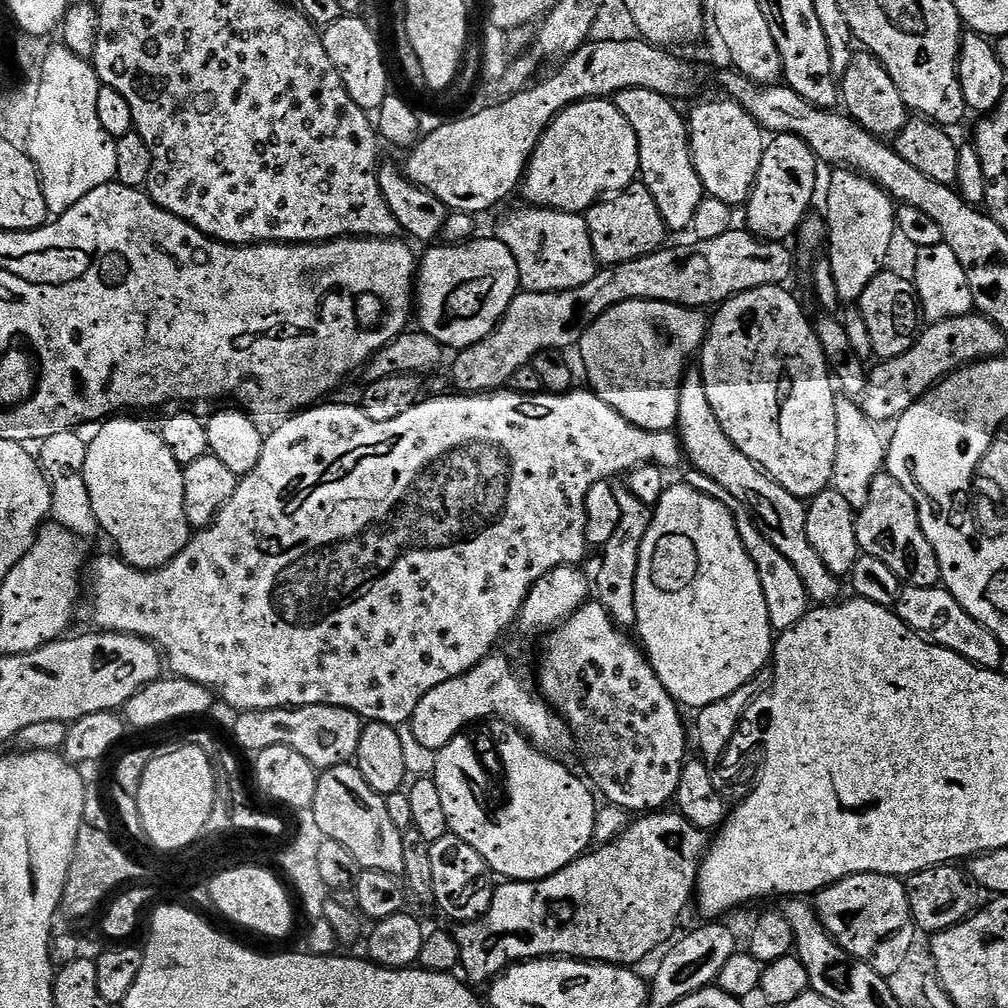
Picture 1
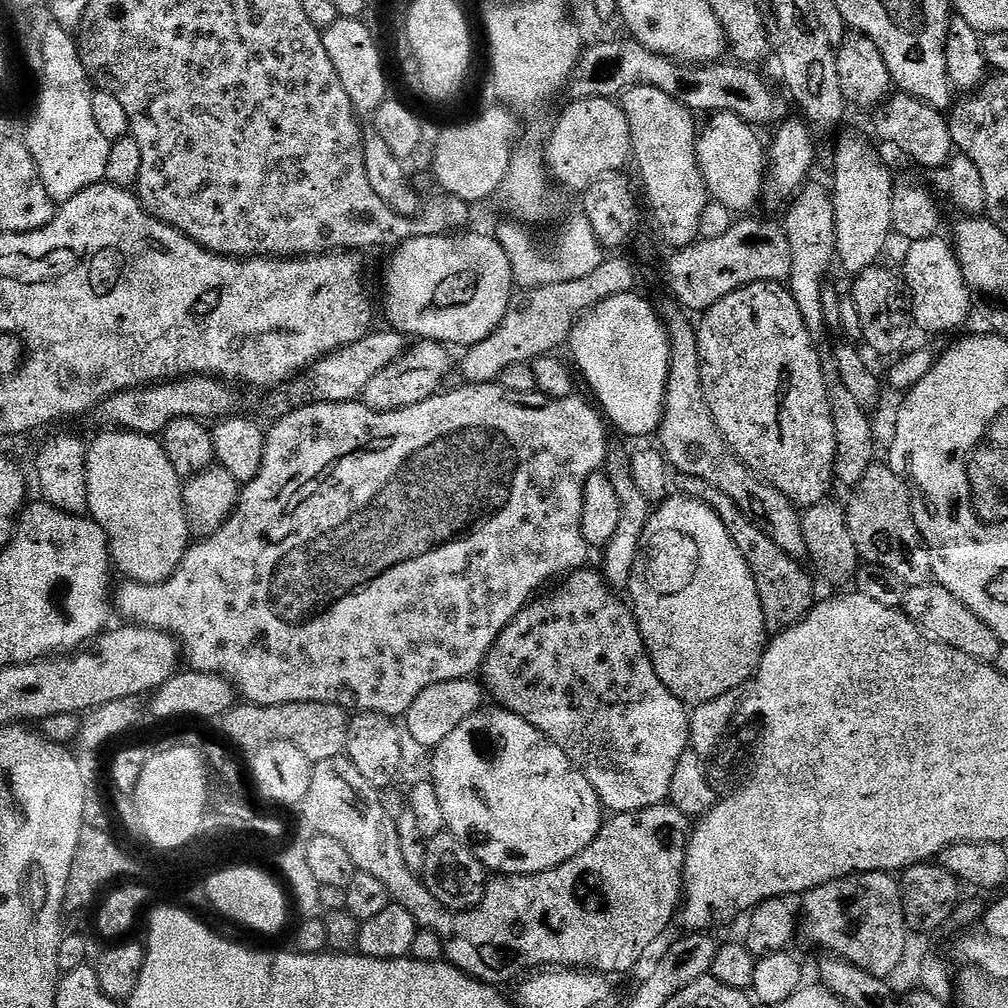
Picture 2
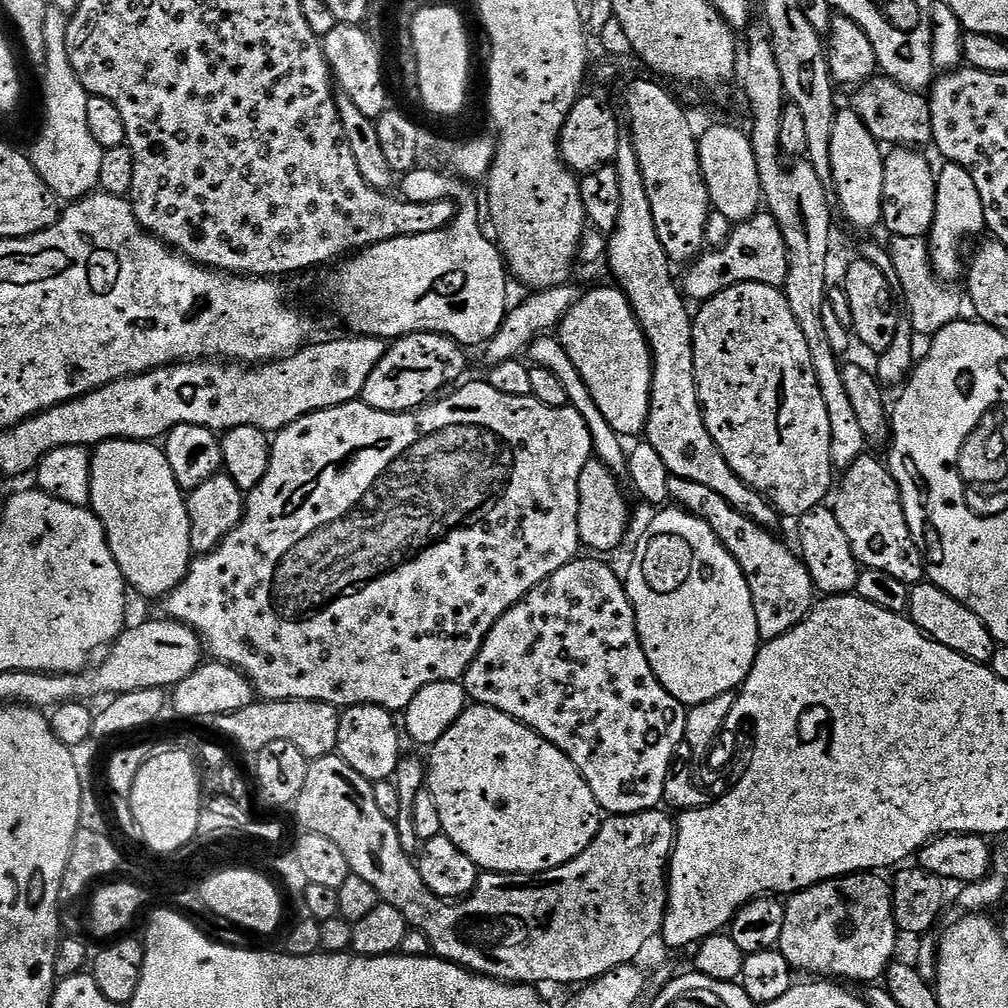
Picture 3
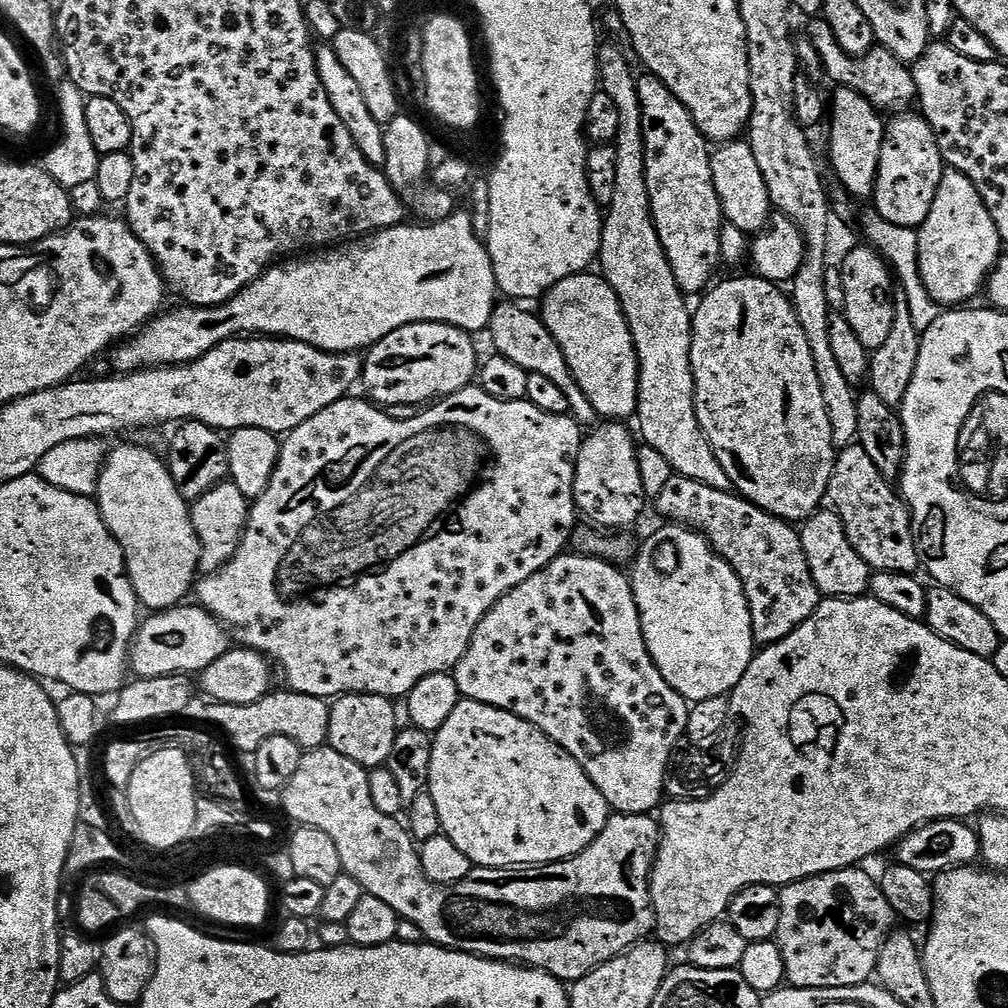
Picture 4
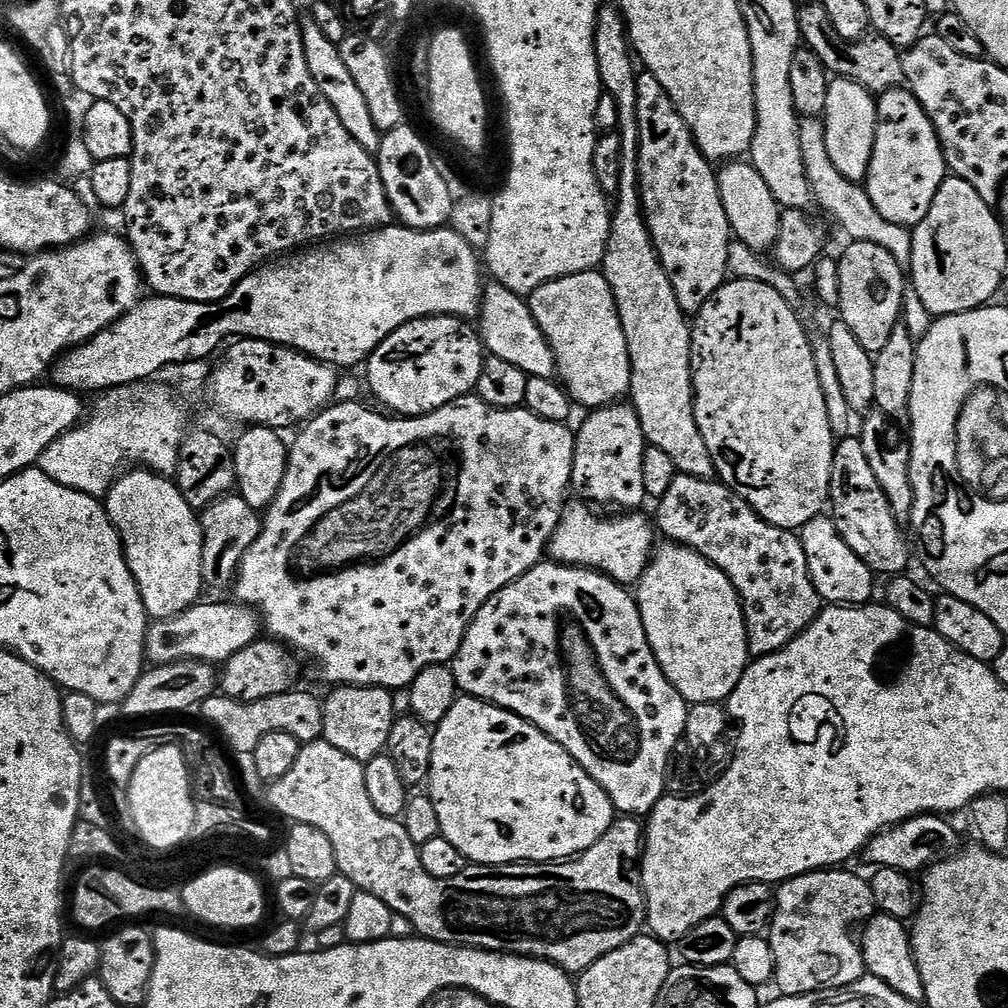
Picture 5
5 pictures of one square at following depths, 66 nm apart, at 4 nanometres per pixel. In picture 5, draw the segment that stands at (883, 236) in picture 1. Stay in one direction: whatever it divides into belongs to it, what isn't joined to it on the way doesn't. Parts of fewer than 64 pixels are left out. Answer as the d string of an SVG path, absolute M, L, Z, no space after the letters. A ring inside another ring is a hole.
M843 78L829 79L822 117L826 150L830 154L830 162L834 162L838 169L838 174L855 184L860 184L868 176L876 133L876 102L877 97L858 86L858 82Z

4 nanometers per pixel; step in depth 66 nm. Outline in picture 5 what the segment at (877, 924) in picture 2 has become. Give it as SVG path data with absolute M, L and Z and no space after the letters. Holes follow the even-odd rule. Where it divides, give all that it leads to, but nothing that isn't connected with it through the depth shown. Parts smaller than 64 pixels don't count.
M843 867L825 868L818 872L807 872L798 878L790 878L774 892L772 923L767 930L770 950L774 950L774 988L780 996L805 996L811 992L822 992L825 988L844 988L866 975L864 952L859 943L852 940L851 924L859 925L877 915L872 885L867 879L844 872Z

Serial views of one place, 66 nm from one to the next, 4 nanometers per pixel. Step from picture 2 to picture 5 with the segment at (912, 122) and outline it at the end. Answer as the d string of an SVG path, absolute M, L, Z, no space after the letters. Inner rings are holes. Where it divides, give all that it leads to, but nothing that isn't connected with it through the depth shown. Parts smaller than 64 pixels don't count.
M812 2L805 8L803 5L799 9L799 14L800 38L803 47L810 49L822 62L824 69L833 77L858 82L858 86L862 86L867 92L873 94L888 92L904 84L904 75L900 65L901 49L891 44L886 37L869 34L855 42L843 40L841 36L836 35L834 26L830 26L830 18L819 2Z

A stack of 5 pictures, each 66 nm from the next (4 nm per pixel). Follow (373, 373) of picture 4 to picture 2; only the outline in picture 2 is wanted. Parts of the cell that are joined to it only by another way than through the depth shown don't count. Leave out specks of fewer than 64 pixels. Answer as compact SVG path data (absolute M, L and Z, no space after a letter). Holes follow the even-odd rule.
M420 340L419 342L407 349L400 359L395 360L390 366L386 366L386 370L382 370L382 374L377 374L376 377L370 378L370 386L366 386L362 403L370 410L375 412L397 412L403 408L414 406L418 402L428 400L431 396L437 395L441 391L444 379L448 376L448 371L453 371L454 360L448 357L449 349L445 345L437 344L435 340Z

